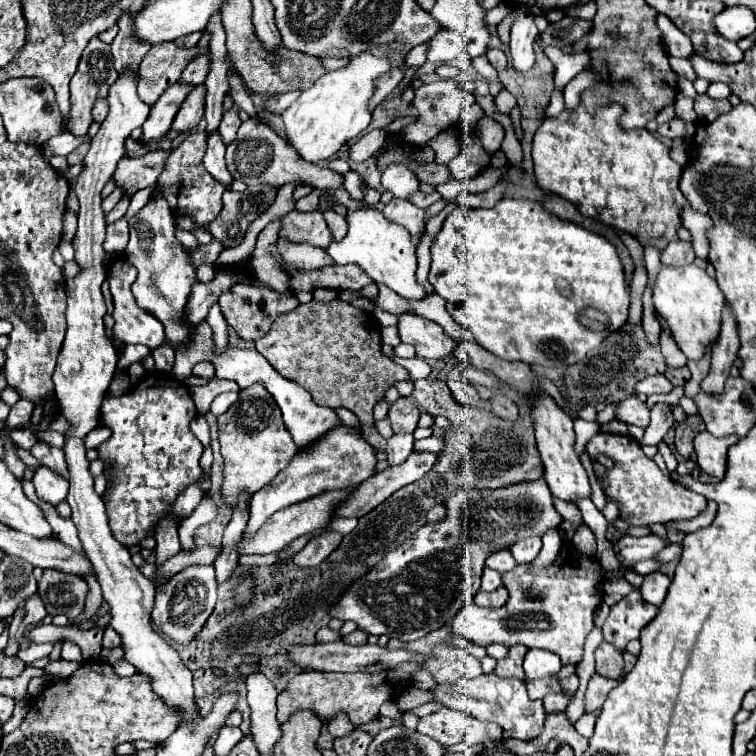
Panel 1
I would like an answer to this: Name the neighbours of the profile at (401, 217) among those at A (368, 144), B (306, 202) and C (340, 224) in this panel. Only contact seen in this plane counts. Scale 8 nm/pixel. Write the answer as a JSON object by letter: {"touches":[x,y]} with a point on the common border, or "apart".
{"A":"apart","B":"apart","C":"apart"}

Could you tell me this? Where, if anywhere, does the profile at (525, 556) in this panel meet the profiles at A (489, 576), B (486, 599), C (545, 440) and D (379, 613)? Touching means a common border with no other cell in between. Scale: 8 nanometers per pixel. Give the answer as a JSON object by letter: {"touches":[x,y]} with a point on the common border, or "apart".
{"A":"apart","B":"apart","C":"apart","D":{"touches":[524,538]}}

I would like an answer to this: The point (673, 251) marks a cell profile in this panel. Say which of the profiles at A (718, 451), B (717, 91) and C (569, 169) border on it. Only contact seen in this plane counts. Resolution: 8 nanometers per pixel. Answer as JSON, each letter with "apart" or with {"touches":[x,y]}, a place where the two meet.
{"A":"apart","B":"apart","C":{"touches":[669,243]}}

